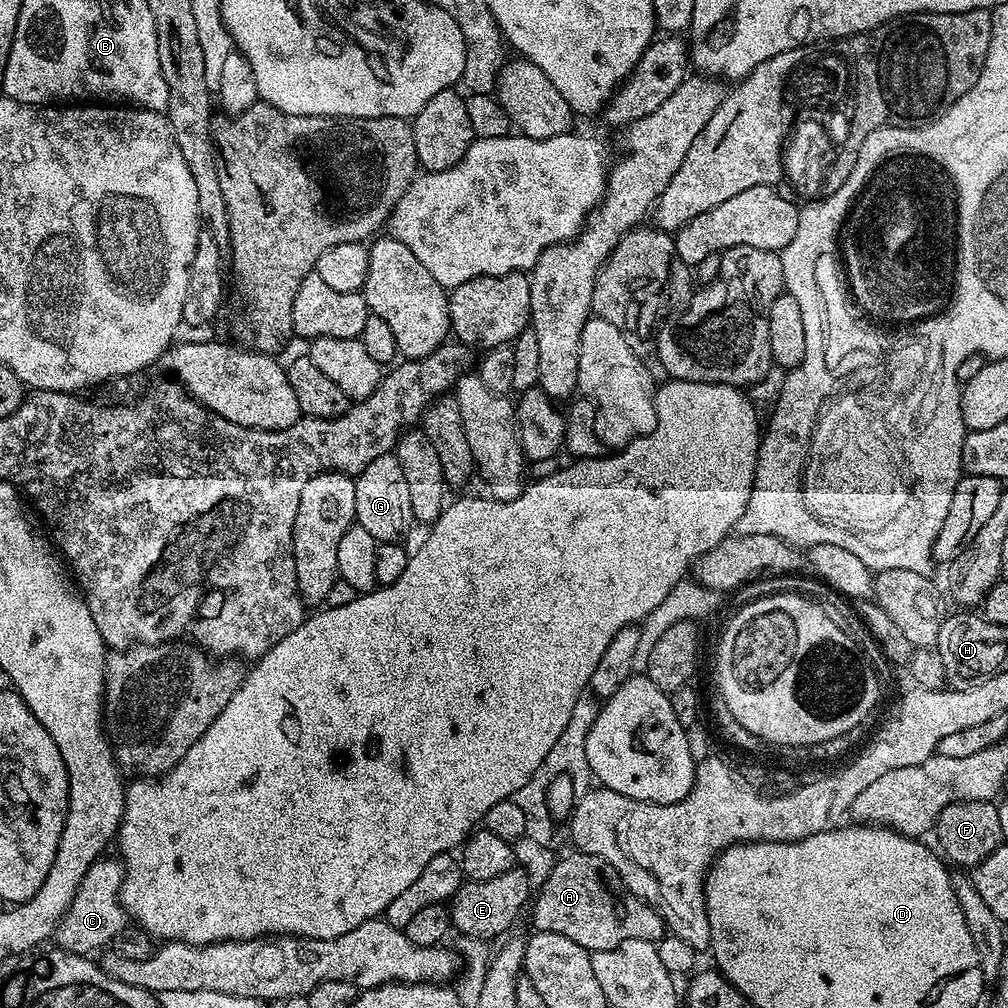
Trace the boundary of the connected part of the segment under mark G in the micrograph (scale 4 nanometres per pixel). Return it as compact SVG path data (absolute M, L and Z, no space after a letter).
M395 454L379 456L355 477L356 482L356 518L360 524L376 539L377 544L399 544L411 528L414 528L412 507L410 506L410 482L402 471L402 462Z

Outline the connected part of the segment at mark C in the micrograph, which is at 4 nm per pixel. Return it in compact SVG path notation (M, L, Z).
M101 858L90 866L84 875L76 897L62 917L58 928L59 947L65 952L75 952L78 956L88 956L91 951L105 949L116 940L126 927L126 909L122 903L122 881L126 875L121 863L116 859Z

